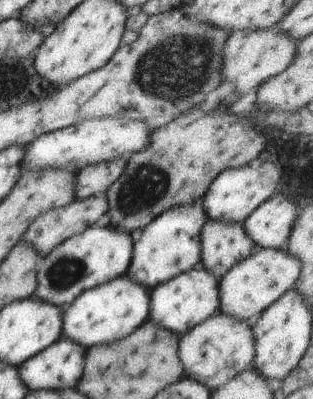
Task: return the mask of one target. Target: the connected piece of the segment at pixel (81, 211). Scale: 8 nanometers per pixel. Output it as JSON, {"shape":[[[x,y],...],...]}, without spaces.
{"shape":[[[106,194],[76,199],[69,205],[52,209],[39,216],[30,224],[22,240],[33,244],[42,256],[46,256],[66,239],[96,224],[98,218],[106,212],[109,212]]]}

